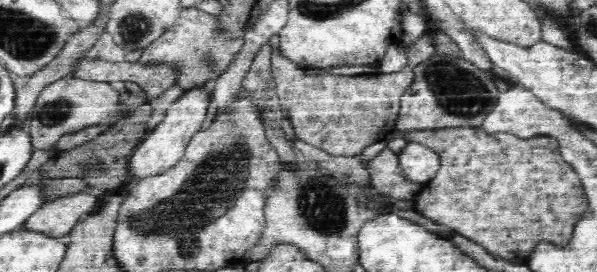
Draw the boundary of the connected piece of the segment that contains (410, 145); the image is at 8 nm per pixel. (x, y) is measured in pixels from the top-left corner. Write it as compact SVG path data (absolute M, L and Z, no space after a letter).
M412 141L407 143L398 156L399 165L403 168L402 172L405 172L410 180L419 182L421 185L433 179L441 166L437 155L427 145Z

